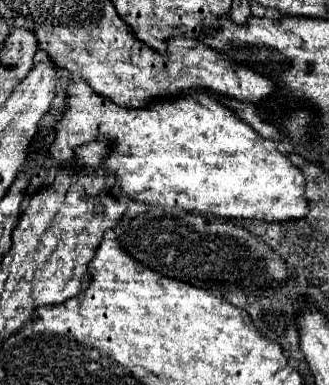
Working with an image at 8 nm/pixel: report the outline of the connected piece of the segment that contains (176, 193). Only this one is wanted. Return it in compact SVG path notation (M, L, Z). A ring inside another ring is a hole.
M75 81L69 85L67 111L57 123L57 137L51 143L51 153L47 153L47 147L41 147L37 155L47 159L49 165L69 163L75 159L73 147L95 141L97 137L109 137L115 141L105 167L117 175L119 183L123 183L123 195L145 205L162 207L166 213L174 215L181 210L211 213L223 219L261 219L269 223L295 221L309 213L305 177L299 167L295 167L291 159L277 149L273 139L261 137L245 121L241 121L231 107L219 103L219 99L209 93L195 91L175 97L173 101L163 99L161 103L151 103L145 109L131 109L103 99L85 81ZM129 191L137 191L137 197Z

